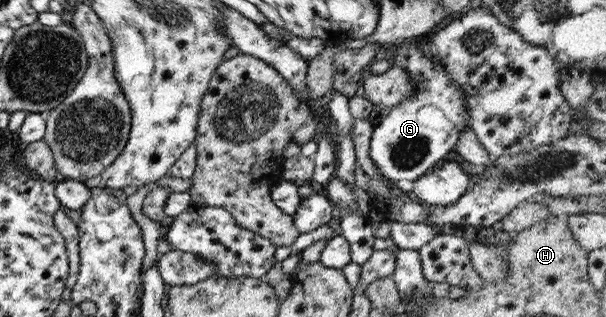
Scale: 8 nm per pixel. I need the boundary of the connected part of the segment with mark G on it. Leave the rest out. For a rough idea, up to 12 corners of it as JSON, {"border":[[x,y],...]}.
{"border":[[416,39],[396,67],[414,90],[372,127],[386,179],[416,181],[454,152],[466,97]]}

